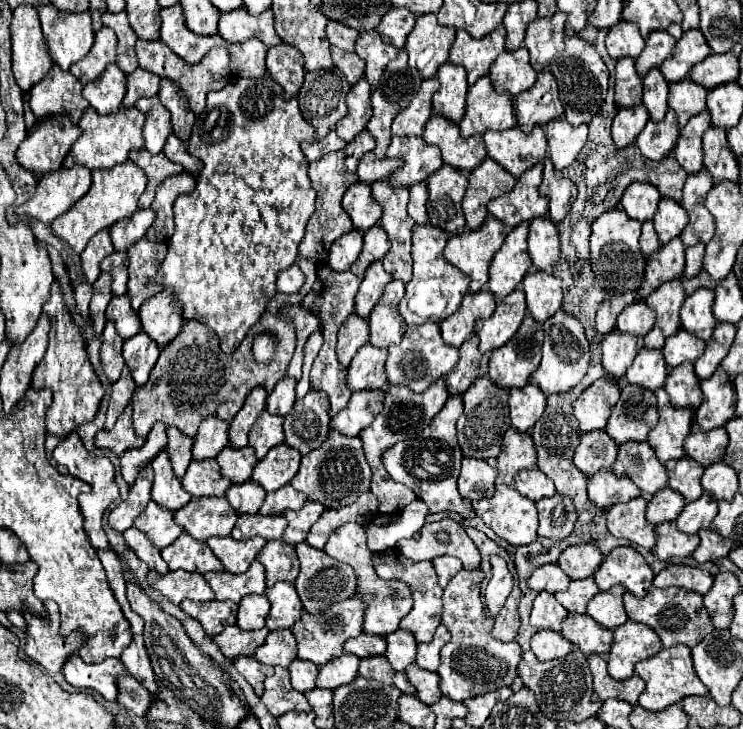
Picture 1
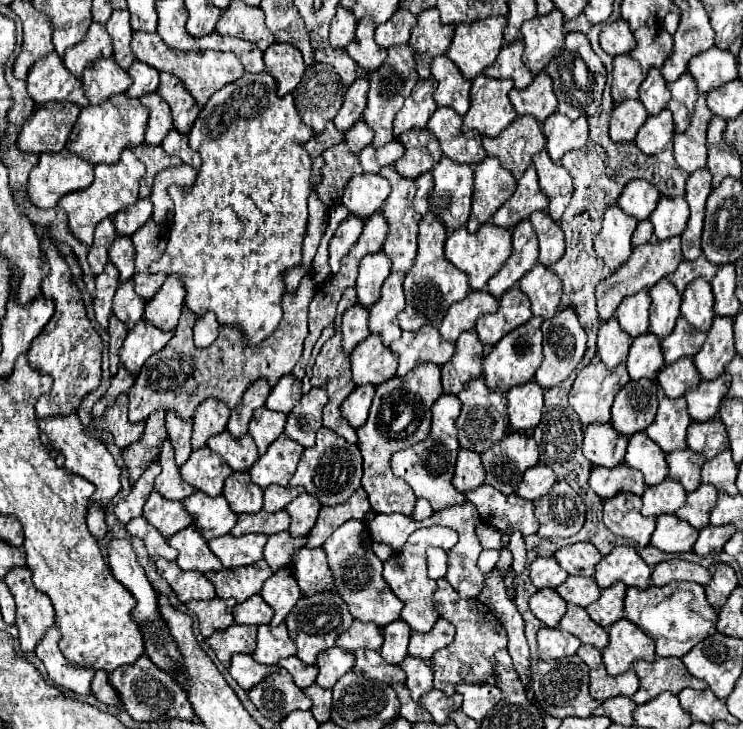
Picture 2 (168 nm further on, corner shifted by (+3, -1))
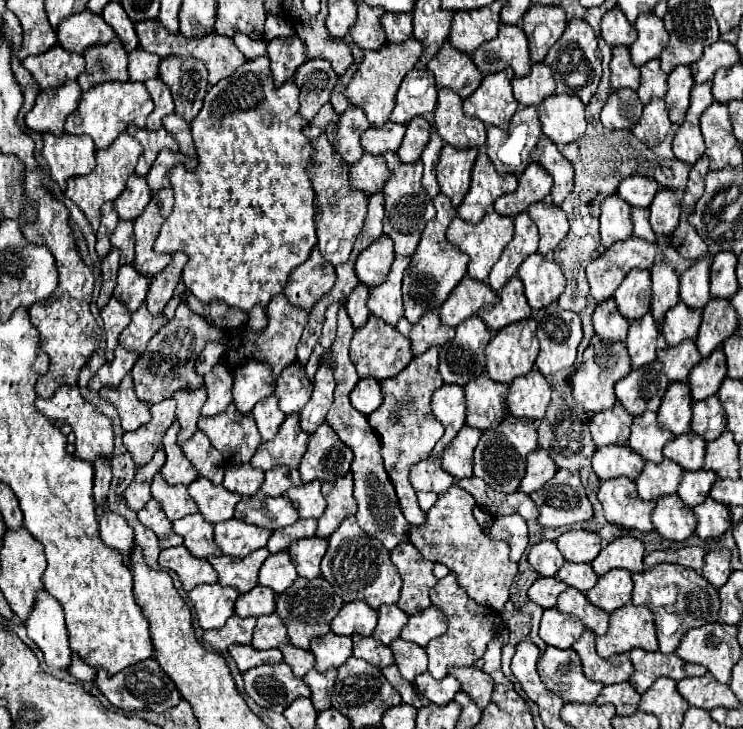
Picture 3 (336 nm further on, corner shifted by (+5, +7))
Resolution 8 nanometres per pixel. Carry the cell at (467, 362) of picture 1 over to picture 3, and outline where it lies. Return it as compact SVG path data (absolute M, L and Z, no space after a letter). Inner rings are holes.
M474 315L456 327L456 337L440 347L440 375L444 383L464 387L468 381L484 373L484 349L490 341L484 321Z

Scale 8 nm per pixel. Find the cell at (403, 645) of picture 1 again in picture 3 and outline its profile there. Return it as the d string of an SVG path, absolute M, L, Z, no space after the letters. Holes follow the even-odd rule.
M398 605L380 607L378 625L376 625L376 631L372 633L372 637L384 645L390 645L394 639L400 637L400 631L406 623L408 623L408 615Z

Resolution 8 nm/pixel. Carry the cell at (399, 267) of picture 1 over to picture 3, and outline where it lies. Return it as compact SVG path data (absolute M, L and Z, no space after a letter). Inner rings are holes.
M388 153L384 155L386 165L390 169L390 177L384 185L384 197L386 197L386 217L384 217L384 235L388 235L394 241L394 251L396 255L404 255L404 257L412 257L418 243L420 243L420 235L424 225L428 223L428 219L432 219L436 215L432 199L428 199L428 195L424 195L422 189L422 163L400 163L396 153Z

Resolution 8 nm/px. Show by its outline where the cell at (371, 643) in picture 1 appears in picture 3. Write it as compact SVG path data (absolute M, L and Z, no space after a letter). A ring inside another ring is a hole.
M346 603L340 609L340 615L332 619L330 627L336 635L372 635L378 623L378 613L372 607L364 607L364 603Z

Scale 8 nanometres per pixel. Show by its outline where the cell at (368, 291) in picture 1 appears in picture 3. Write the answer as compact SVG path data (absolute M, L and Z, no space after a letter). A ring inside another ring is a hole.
M382 235L376 243L372 243L368 249L364 249L358 255L354 271L360 279L360 283L374 289L376 285L384 283L384 279L388 277L392 261L394 261L392 241L386 235Z

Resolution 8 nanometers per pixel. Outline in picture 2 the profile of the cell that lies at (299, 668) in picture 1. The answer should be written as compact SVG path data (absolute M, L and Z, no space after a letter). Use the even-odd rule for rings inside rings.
M286 657L286 659L282 659L280 667L284 667L284 669L290 671L290 675L294 677L294 683L300 689L310 687L316 681L316 675L318 675L318 667L316 665L306 665L298 657Z

